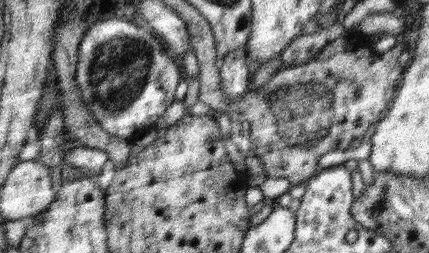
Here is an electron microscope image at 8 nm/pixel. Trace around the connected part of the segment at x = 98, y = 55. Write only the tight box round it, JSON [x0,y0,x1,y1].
[75,18,181,142]

